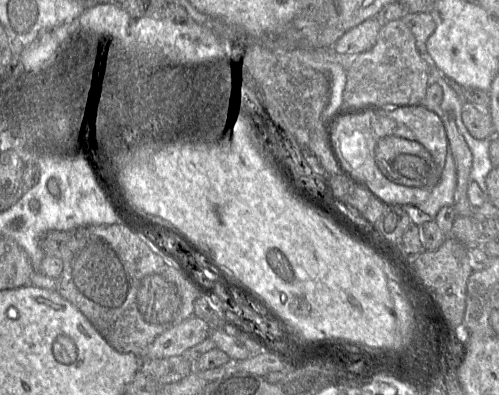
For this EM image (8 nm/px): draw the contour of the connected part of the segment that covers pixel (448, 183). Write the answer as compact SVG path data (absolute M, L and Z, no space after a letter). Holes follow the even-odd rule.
M384 105L380 113L366 112L358 115L345 116L339 120L333 140L338 155L354 176L367 184L370 194L376 196L384 205L415 205L432 219L444 206L452 206L456 187L456 168L453 155L448 146L445 128L441 118L424 105L396 106ZM385 136L397 136L407 140L418 141L430 153L435 164L442 167L439 182L432 189L407 187L388 180L378 169L374 150L377 142Z

